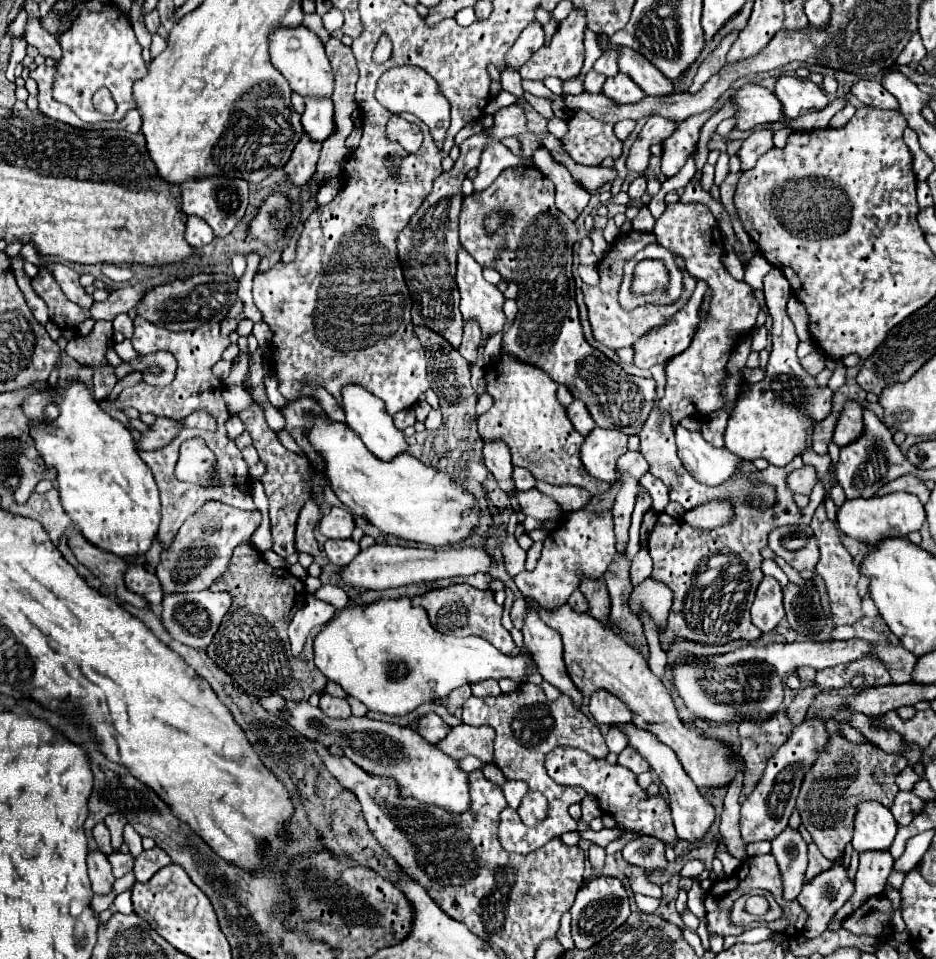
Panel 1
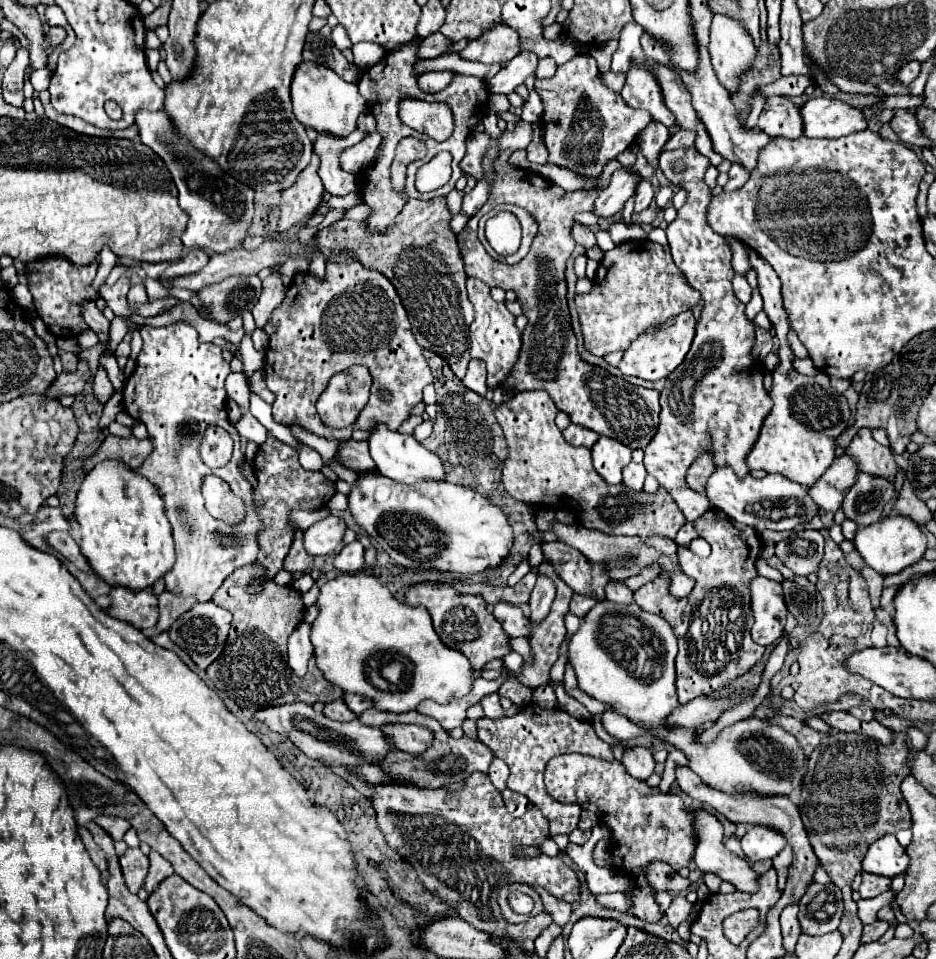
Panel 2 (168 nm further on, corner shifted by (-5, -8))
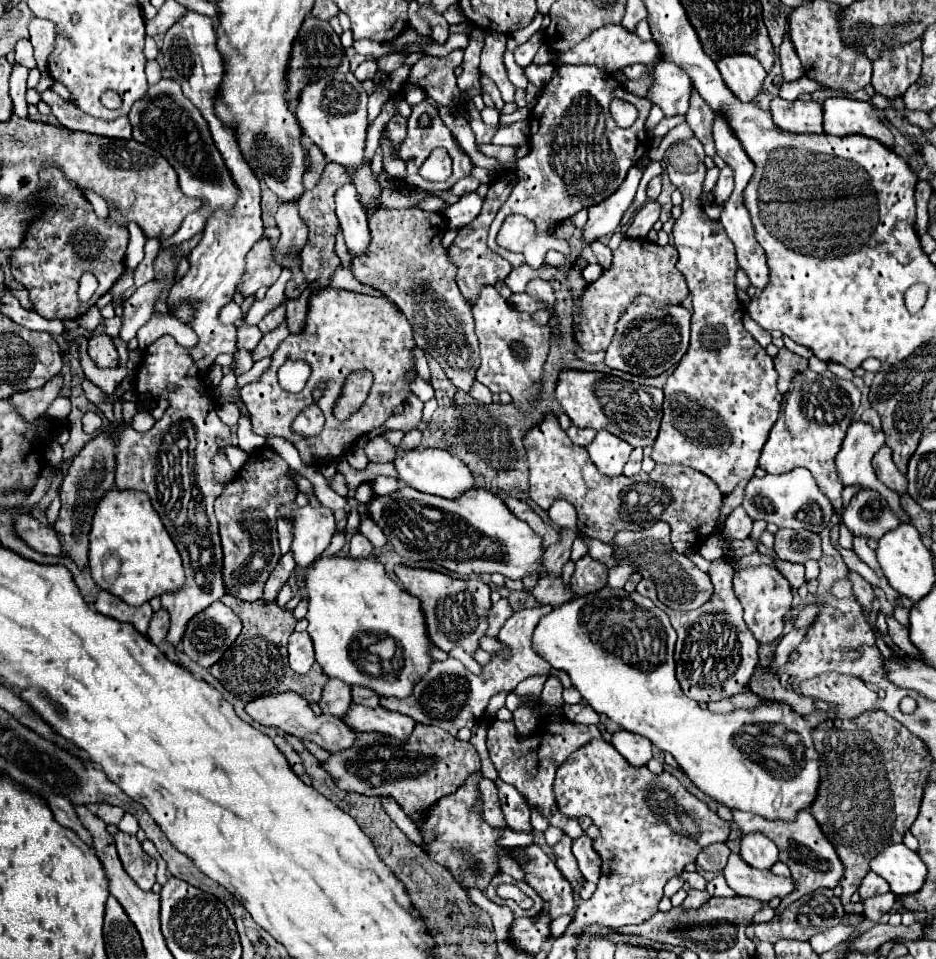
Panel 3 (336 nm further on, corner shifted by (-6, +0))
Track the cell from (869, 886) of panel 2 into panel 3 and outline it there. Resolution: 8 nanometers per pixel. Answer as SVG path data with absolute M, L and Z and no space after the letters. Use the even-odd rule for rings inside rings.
M869 871L865 875L865 879L861 881L861 887L859 887L859 895L861 899L869 899L869 897L875 897L875 895L881 895L881 893L887 893L889 891L889 885L883 877L875 875L873 871Z

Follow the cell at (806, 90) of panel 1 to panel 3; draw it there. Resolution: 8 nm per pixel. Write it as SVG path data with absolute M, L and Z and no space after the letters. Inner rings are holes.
M829 97L823 101L823 131L827 135L861 133L887 147L893 145L893 135L883 125L877 111L869 103L847 97Z

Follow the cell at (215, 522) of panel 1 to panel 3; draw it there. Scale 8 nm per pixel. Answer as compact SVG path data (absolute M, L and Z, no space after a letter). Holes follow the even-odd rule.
M161 607L161 609L153 615L147 633L149 633L149 639L151 639L155 645L159 645L161 639L165 639L167 631L169 631L169 615L167 615L167 611Z

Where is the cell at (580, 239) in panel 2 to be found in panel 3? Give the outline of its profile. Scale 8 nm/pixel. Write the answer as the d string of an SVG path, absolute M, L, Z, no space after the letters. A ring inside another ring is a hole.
M593 241L593 243L591 243L591 249L593 249L599 265L601 265L603 269L607 269L607 267L611 265L611 249L609 249L607 245L603 245L601 241Z

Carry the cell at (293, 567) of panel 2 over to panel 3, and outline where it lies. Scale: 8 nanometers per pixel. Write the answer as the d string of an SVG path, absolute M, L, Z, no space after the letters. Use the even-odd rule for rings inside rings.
M291 551L285 553L285 555L279 559L277 567L273 569L273 573L269 575L269 579L267 579L267 583L265 583L265 593L263 593L263 599L265 599L265 601L273 601L273 599L277 597L281 585L289 579L289 575L293 573L295 567L297 567L297 563L295 563Z

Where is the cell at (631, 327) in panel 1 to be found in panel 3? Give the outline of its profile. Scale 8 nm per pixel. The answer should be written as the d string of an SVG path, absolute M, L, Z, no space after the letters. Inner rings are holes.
M625 237L621 245L613 251L613 263L609 269L601 273L595 283L589 283L583 295L573 303L573 329L575 339L579 341L583 351L601 351L607 349L613 335L615 325L623 311L639 297L647 295L661 303L681 305L681 301L689 295L685 277L677 271L677 251L669 245L657 245L649 239L629 239Z

